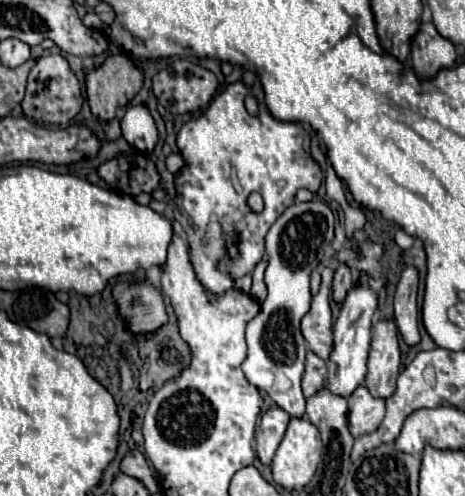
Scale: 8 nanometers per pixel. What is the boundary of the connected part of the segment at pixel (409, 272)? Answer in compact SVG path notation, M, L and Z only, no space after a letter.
M406 265L394 295L394 315L396 315L396 325L408 345L416 345L420 341L416 325L418 319L416 293L418 293L418 269L414 265Z

